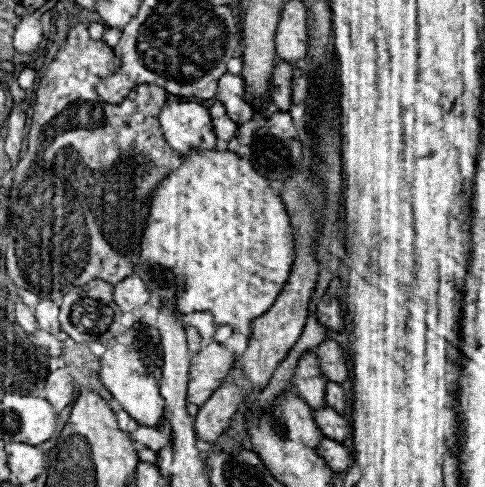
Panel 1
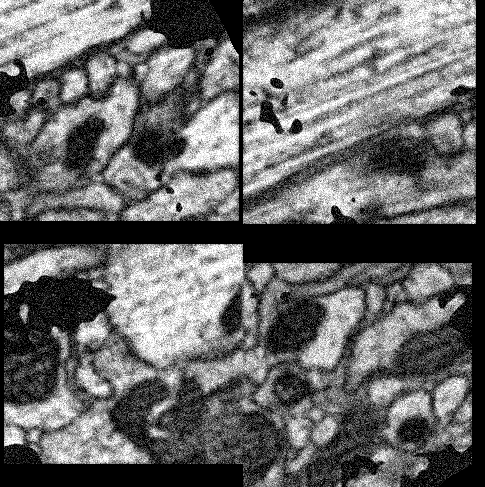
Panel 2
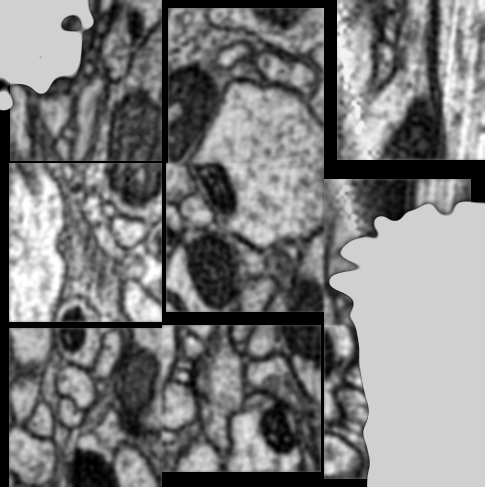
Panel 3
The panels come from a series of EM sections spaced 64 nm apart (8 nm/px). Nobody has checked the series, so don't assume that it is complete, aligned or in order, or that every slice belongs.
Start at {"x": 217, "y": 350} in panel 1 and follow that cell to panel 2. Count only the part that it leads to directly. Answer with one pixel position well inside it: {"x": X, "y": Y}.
{"x": 304, "y": 267}

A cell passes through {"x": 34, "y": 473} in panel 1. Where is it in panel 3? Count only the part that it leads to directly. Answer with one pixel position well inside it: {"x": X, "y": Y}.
{"x": 72, "y": 382}

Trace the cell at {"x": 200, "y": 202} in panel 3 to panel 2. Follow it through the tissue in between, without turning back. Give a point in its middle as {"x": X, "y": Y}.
{"x": 255, "y": 366}

